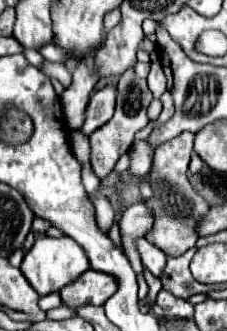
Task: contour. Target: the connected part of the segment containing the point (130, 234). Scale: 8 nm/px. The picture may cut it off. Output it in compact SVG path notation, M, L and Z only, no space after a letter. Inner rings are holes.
M135 203L135 205L127 207L119 219L121 241L123 241L123 247L125 247L125 253L131 261L131 265L137 273L143 271L141 257L137 253L137 239L145 237L145 233L151 229L151 225L153 225L153 215L143 203Z

